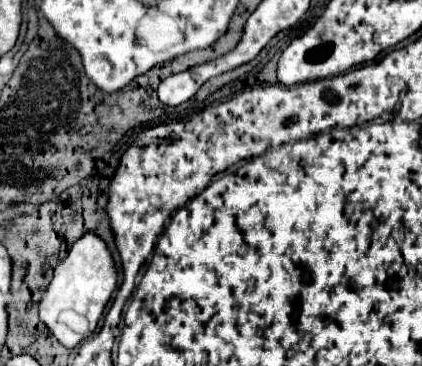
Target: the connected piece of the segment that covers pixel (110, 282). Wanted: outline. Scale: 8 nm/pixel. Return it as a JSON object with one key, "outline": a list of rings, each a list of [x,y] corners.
{"outline":[[[83,235],[69,251],[69,255],[55,267],[53,281],[39,299],[39,317],[67,349],[75,349],[95,329],[105,311],[105,305],[115,291],[117,269],[107,245],[95,235]]]}

